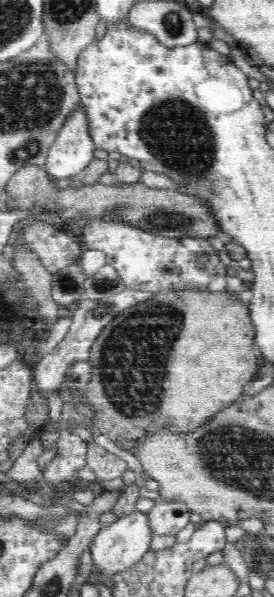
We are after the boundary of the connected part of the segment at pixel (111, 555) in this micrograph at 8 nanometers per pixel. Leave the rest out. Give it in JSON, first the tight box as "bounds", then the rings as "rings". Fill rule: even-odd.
{"bounds":[90,510,152,581],"rings":[[[134,510],[132,514],[120,515],[117,521],[101,529],[94,537],[90,546],[93,569],[102,572],[104,581],[106,578],[116,576],[119,572],[127,571],[128,568],[139,563],[138,561],[142,559],[142,556],[149,551],[152,538],[150,522],[148,522],[146,514]]]}

